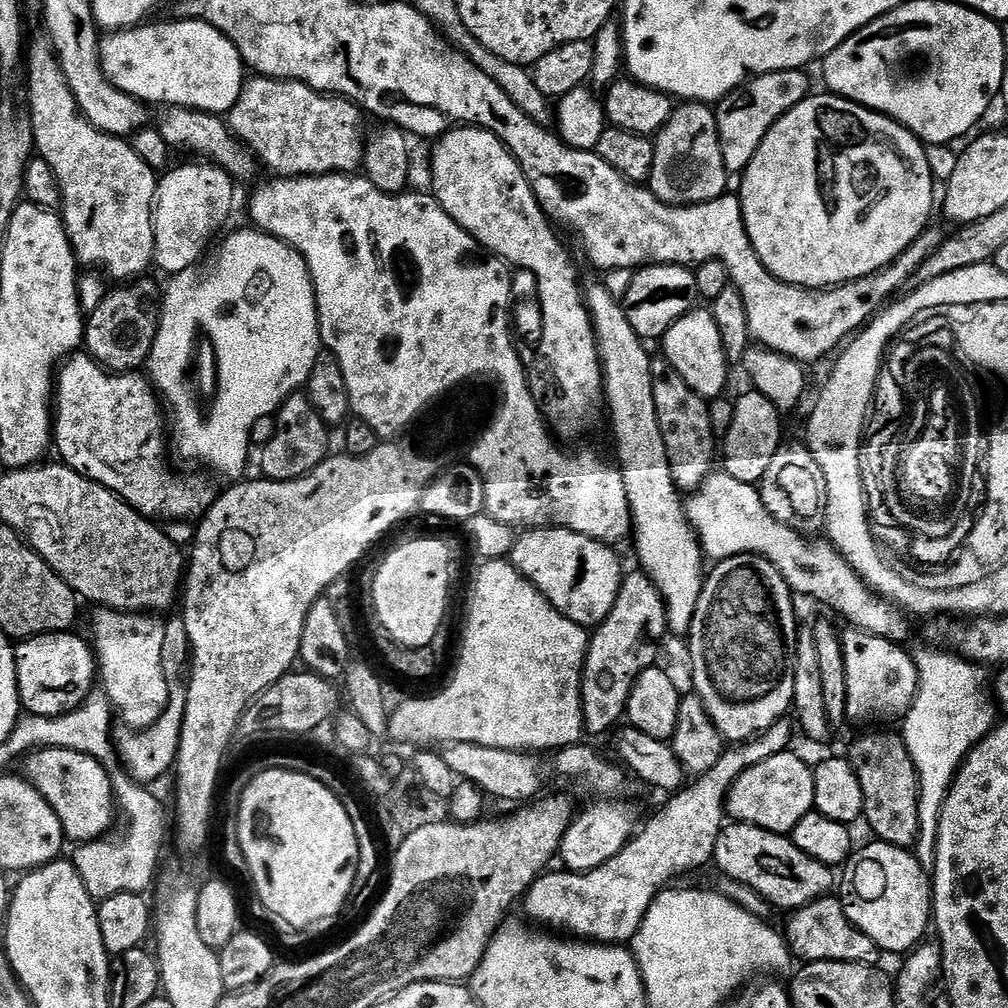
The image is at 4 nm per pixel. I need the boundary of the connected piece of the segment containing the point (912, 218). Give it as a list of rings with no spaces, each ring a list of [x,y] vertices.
[[[810,94],[798,106],[791,108],[762,138],[762,146],[750,158],[750,166],[739,177],[740,205],[742,218],[746,222],[746,234],[750,234],[750,242],[762,258],[762,266],[787,284],[796,284],[799,288],[835,288],[838,284],[849,284],[852,280],[862,278],[866,274],[874,274],[879,268],[893,264],[896,259],[910,247],[929,227],[928,219],[932,216],[932,164],[928,161],[925,145],[908,128],[904,128],[896,120],[883,116],[880,112],[871,112],[861,104],[847,100],[841,96]]]

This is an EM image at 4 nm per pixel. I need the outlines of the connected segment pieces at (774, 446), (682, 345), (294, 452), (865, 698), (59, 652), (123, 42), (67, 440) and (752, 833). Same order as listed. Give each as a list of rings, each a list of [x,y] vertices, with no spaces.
[[[747,390],[736,400],[732,408],[732,421],[728,424],[728,433],[722,436],[722,468],[730,474],[730,478],[738,478],[738,482],[759,485],[766,474],[774,454],[778,454],[782,437],[780,437],[780,420],[782,413],[760,392]]]
[[[696,306],[684,317],[678,318],[662,339],[664,345],[663,357],[668,359],[682,374],[686,386],[694,390],[703,400],[715,401],[715,396],[724,392],[728,384],[728,367],[730,361],[726,354],[726,346],[722,346],[722,334],[718,334],[718,322],[714,322],[711,311],[707,307]]]
[[[297,394],[288,399],[274,417],[276,429],[272,437],[264,444],[264,453],[260,456],[260,468],[270,480],[297,480],[298,477],[312,472],[329,455],[329,429],[314,410],[307,395]]]
[[[845,627],[840,633],[846,662],[846,714],[851,723],[884,726],[887,720],[903,721],[912,709],[918,690],[913,653],[895,640],[870,634],[861,628]]]
[[[52,632],[31,636],[15,645],[15,668],[21,707],[40,717],[73,712],[94,690],[98,676],[93,647],[75,632]]]
[[[171,18],[165,24],[145,22],[134,28],[108,32],[100,42],[100,68],[118,90],[143,100],[149,106],[164,104],[177,108],[196,108],[200,112],[226,114],[238,102],[244,89],[246,65],[234,42],[206,21]]]
[[[76,354],[63,361],[55,377],[54,448],[60,451],[59,459],[82,474],[85,480],[101,484],[115,496],[122,497],[133,512],[149,518],[159,518],[164,522],[192,522],[203,517],[218,495],[218,488],[207,480],[207,475],[175,476],[168,469],[170,444],[166,439],[166,412],[147,375],[136,372],[113,374],[87,354]]]
[[[739,822],[729,823],[720,832],[716,843],[715,867],[724,871],[723,875],[730,880],[737,880],[762,894],[773,909],[788,908],[795,910],[810,902],[827,896],[837,887],[836,876],[829,865],[802,854],[798,846],[787,835],[779,832],[767,832],[752,824]]]

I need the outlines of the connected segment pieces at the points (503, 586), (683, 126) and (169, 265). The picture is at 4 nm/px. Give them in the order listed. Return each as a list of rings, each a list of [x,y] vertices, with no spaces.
[[[507,559],[485,560],[476,572],[476,581],[472,584],[472,597],[468,600],[468,621],[464,624],[464,641],[460,644],[460,661],[456,664],[456,673],[452,681],[437,696],[428,696],[425,700],[408,700],[397,706],[388,717],[389,734],[393,741],[400,744],[420,744],[416,746],[447,746],[449,744],[477,744],[491,748],[510,748],[513,750],[537,750],[552,748],[559,750],[571,748],[581,743],[584,731],[584,715],[580,709],[580,679],[584,673],[584,663],[588,653],[589,629],[581,624],[570,622],[562,615],[527,578]]]
[[[680,102],[673,107],[666,126],[654,137],[654,166],[646,181],[659,200],[667,204],[705,204],[729,191],[730,173],[722,162],[716,113],[707,104]]]
[[[211,162],[196,163],[200,164],[169,167],[156,186],[156,202],[152,210],[154,264],[167,274],[196,268],[212,239],[221,235],[220,227],[232,212],[232,199],[237,188],[232,177]]]

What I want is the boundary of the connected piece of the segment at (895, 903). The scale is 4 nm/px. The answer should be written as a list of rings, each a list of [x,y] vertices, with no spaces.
[[[883,842],[871,843],[865,848],[857,847],[848,857],[848,863],[843,865],[842,879],[838,884],[838,899],[846,910],[846,918],[850,918],[850,922],[858,930],[862,930],[862,934],[874,938],[881,953],[907,954],[925,939],[924,931],[927,928],[929,931],[932,920],[932,881],[925,865],[909,849],[896,848]]]

